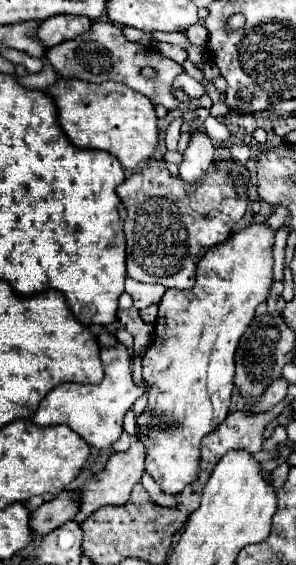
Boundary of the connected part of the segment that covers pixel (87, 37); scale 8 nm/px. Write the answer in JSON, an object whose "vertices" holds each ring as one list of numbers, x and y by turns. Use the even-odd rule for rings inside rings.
{"vertices":[[97,21,97,23,91,25,89,33,83,33,81,37,75,37,73,41,65,41,61,45,49,47,47,49,47,59,61,77,81,79,81,81,89,81,89,83,119,81,119,83,125,83,127,87,143,93,153,105,163,105,169,111,173,111,181,105,181,101,171,93,171,83,185,69,177,61,161,55,151,45,145,47,145,45,127,41,123,37,121,29,113,23,109,23,109,21],[145,65,149,65,157,71,157,79,145,79,139,73,139,69,145,67]]}

